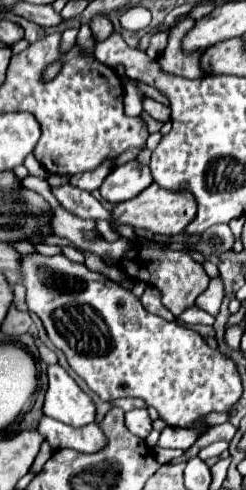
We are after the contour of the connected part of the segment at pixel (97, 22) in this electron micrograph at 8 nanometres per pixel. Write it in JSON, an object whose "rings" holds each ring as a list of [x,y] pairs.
{"rings":[[[95,17],[91,21],[91,31],[93,31],[93,37],[97,43],[101,43],[103,39],[107,39],[111,33],[113,33],[113,25],[107,17]]]}

